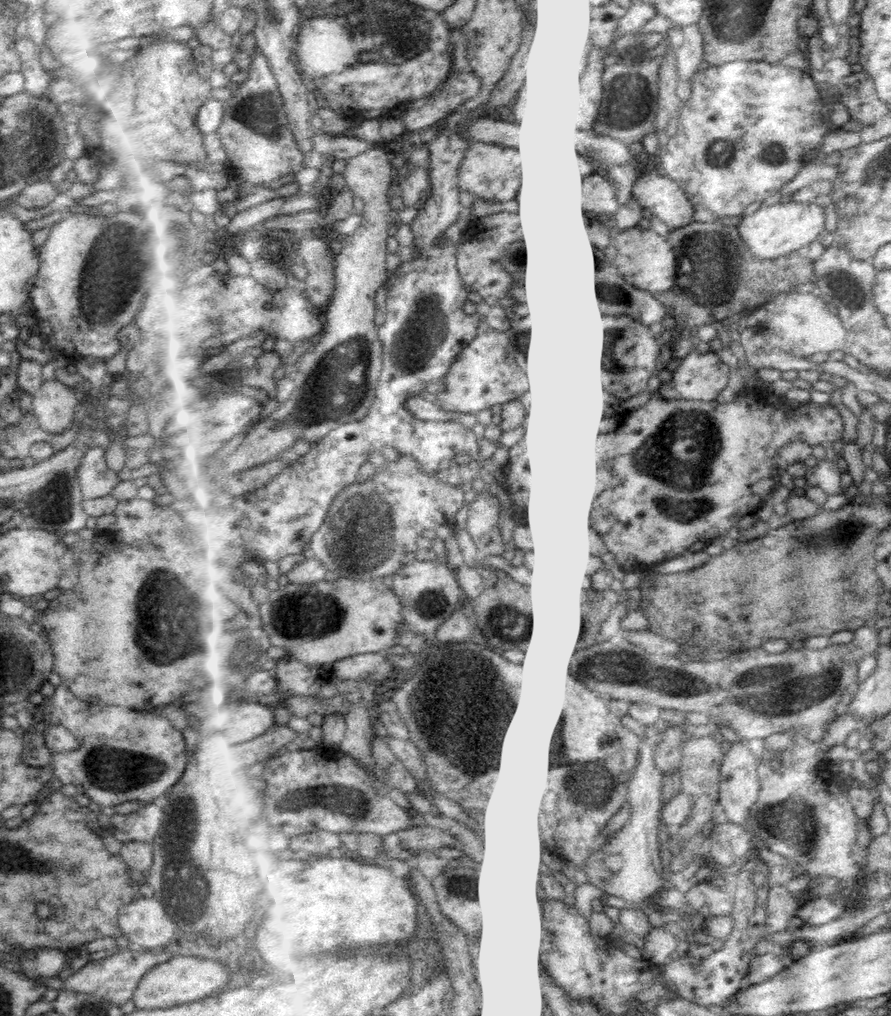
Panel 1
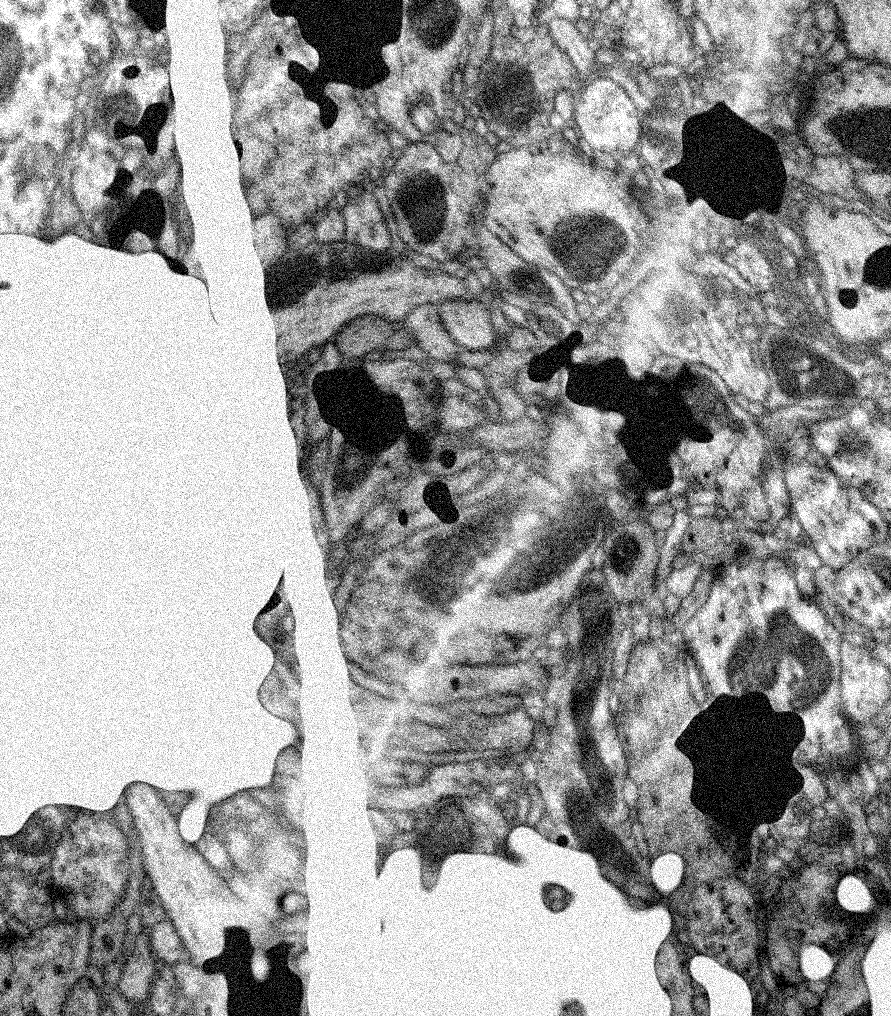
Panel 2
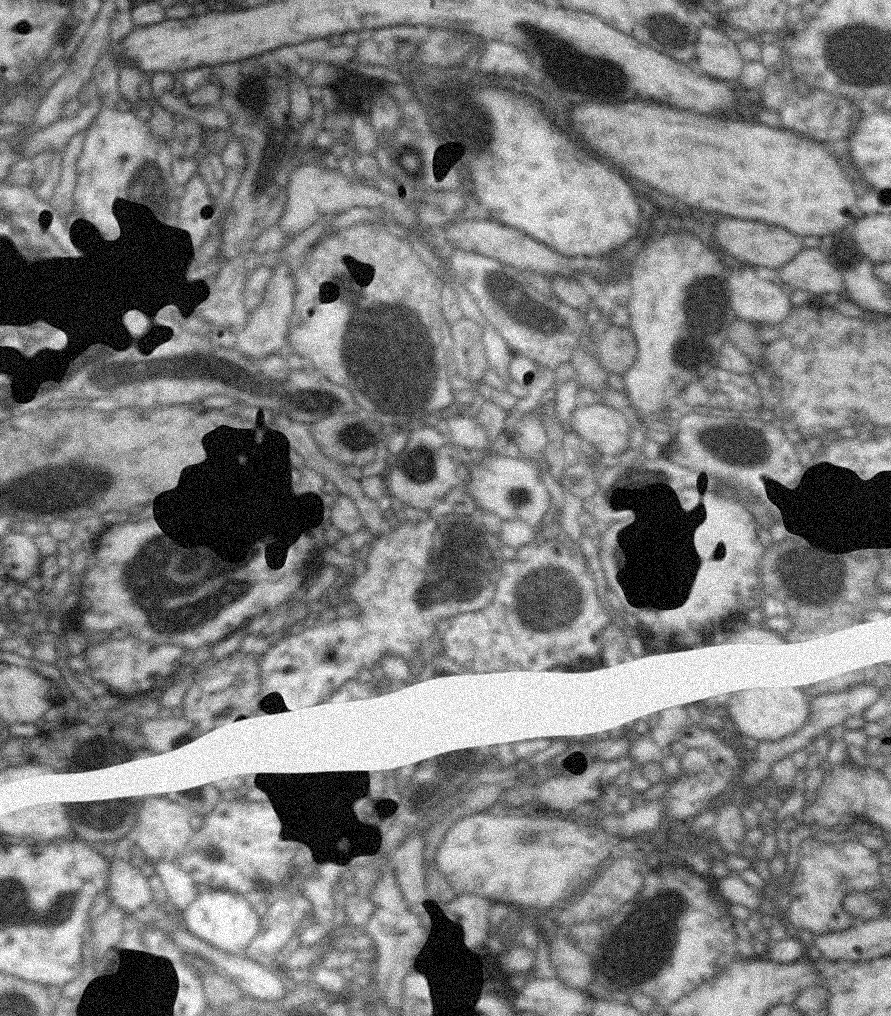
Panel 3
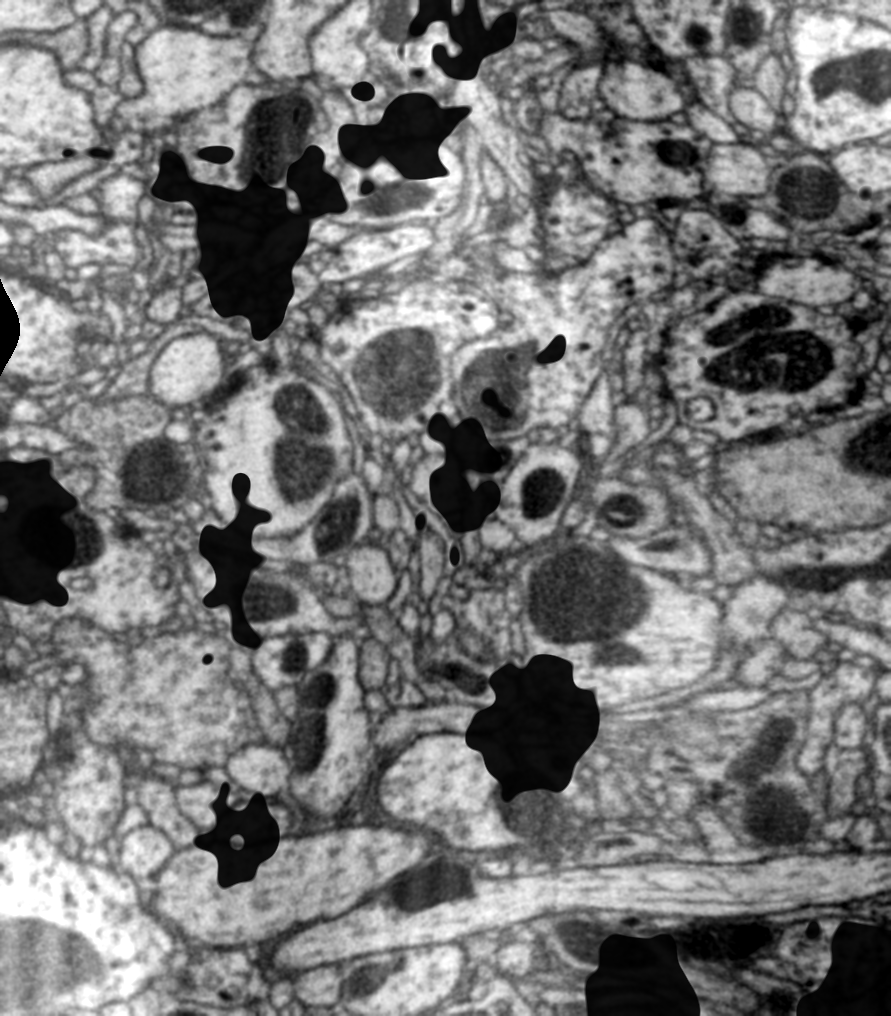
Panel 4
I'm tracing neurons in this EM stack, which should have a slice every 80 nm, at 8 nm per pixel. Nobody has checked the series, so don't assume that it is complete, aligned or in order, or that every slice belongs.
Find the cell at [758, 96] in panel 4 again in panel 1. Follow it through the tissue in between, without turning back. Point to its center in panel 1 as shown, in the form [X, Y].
[667, 200]

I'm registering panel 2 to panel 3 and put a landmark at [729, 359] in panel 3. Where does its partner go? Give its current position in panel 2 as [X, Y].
[329, 238]

